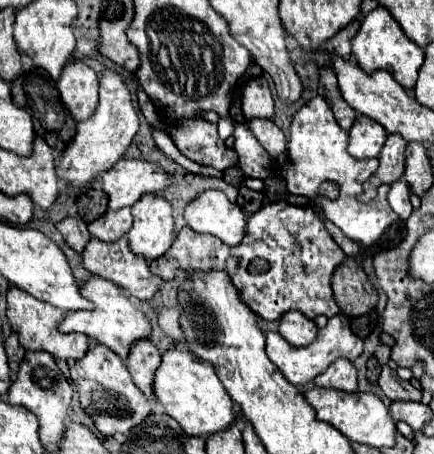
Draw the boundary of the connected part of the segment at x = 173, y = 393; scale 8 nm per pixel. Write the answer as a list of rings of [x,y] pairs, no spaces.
[[[171,348],[161,356],[161,364],[155,370],[153,394],[165,412],[177,420],[187,436],[207,438],[209,434],[225,430],[233,420],[233,402],[217,378],[211,362],[197,358],[185,348]]]

